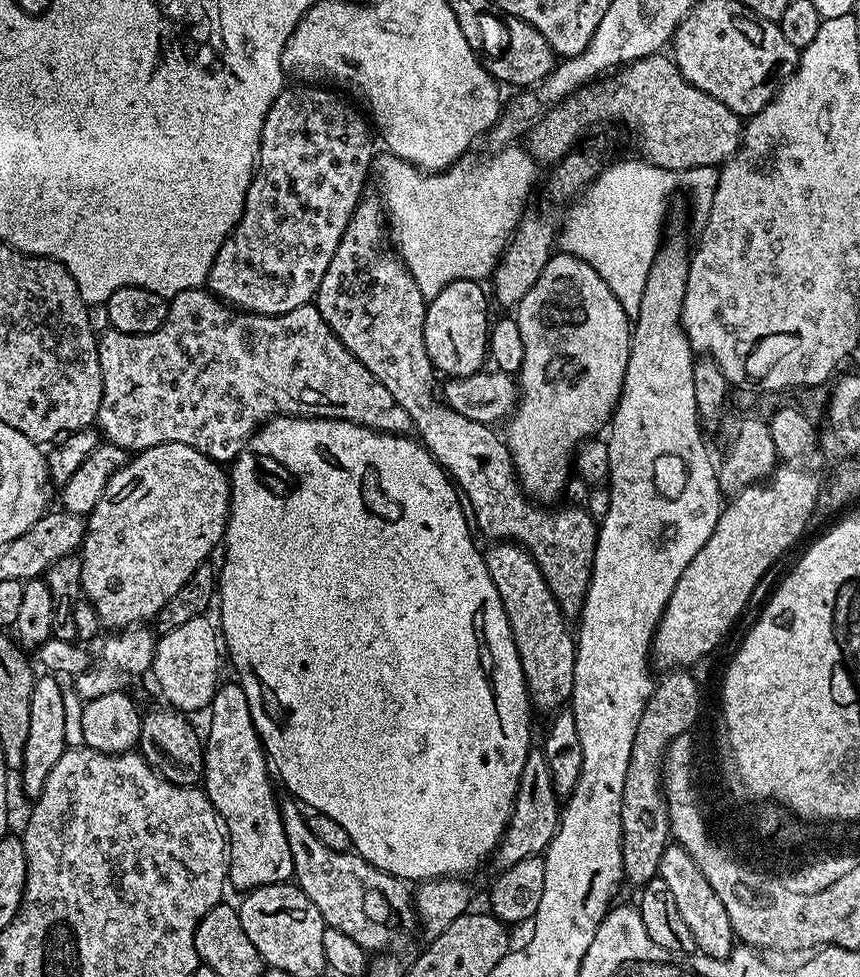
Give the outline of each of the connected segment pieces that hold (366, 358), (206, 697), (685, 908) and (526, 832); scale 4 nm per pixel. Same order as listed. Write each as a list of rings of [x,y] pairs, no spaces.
[[[365,195],[354,210],[338,242],[338,250],[334,250],[334,258],[326,274],[322,274],[322,282],[314,297],[315,306],[322,318],[326,318],[326,324],[330,326],[332,333],[346,346],[346,350],[350,350],[350,354],[354,354],[354,358],[358,358],[358,362],[362,362],[362,366],[366,366],[366,370],[370,370],[370,374],[374,374],[374,378],[378,378],[378,382],[382,382],[382,386],[386,386],[386,390],[394,394],[394,402],[398,402],[398,406],[402,406],[406,414],[410,414],[415,435],[462,493],[470,509],[471,523],[478,532],[480,527],[481,534],[489,536],[487,539],[492,542],[522,545],[534,558],[537,566],[544,571],[546,582],[554,598],[560,603],[565,617],[579,617],[592,577],[597,521],[593,520],[592,515],[583,507],[560,508],[557,512],[551,512],[548,509],[551,507],[533,500],[520,485],[520,478],[512,461],[512,452],[502,439],[501,433],[499,436],[495,432],[495,427],[474,422],[438,400],[436,404],[432,391],[436,388],[438,373],[430,362],[430,354],[426,354],[424,337],[428,306],[422,290],[418,290],[418,282],[414,282],[400,257],[390,247],[390,240],[386,235],[384,205],[373,196]]]
[[[207,615],[190,618],[190,622],[178,626],[178,630],[163,633],[156,641],[156,653],[150,665],[161,694],[169,700],[167,703],[185,714],[200,712],[203,708],[205,711],[216,697],[221,683],[222,644],[218,639],[217,625],[208,619]]]
[[[669,846],[662,854],[658,876],[666,882],[666,886],[670,886],[670,894],[674,894],[674,902],[677,903],[686,926],[694,935],[699,953],[719,960],[728,957],[734,947],[730,918],[718,896],[714,894],[714,889],[710,887],[710,882],[706,882],[702,870],[698,870],[698,862],[694,862],[694,858],[690,858],[684,848]]]
[[[541,747],[529,749],[526,764],[519,776],[515,806],[507,829],[492,855],[497,871],[504,871],[526,857],[541,855],[552,841],[559,824],[560,800],[553,790],[552,772]]]

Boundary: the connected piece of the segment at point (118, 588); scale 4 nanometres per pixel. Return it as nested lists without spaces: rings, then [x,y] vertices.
[[[166,442],[135,453],[127,464],[123,464],[116,471],[114,478],[110,478],[110,482],[106,482],[106,490],[102,490],[102,498],[98,498],[94,510],[89,512],[86,517],[84,543],[82,551],[79,553],[82,562],[83,595],[92,603],[94,610],[98,610],[98,618],[105,629],[131,628],[151,621],[158,614],[158,610],[162,610],[162,606],[166,606],[166,602],[170,602],[170,598],[174,598],[174,594],[178,594],[178,590],[182,590],[182,586],[186,586],[186,578],[190,578],[190,574],[194,574],[194,570],[198,570],[198,566],[211,557],[208,555],[215,548],[217,551],[221,547],[224,531],[228,525],[228,500],[232,496],[232,486],[229,473],[225,469],[223,472],[220,468],[223,467],[217,461],[211,460],[206,454],[186,446],[182,442]]]

